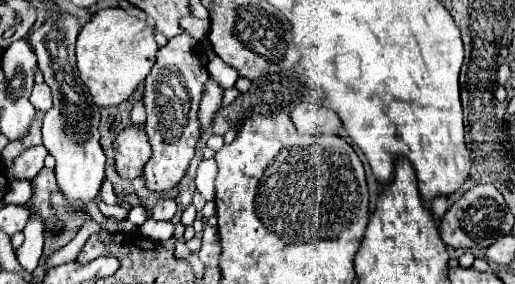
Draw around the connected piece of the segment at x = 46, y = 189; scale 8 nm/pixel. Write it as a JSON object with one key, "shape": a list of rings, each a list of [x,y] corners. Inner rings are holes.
{"shape":[[[44,168],[40,174],[36,174],[36,178],[32,180],[32,200],[30,200],[30,210],[40,214],[40,218],[44,222],[48,222],[48,232],[52,236],[58,236],[64,232],[64,226],[58,222],[56,212],[50,206],[50,196],[52,192],[58,192],[58,184],[56,184],[56,176],[54,170]]]}

